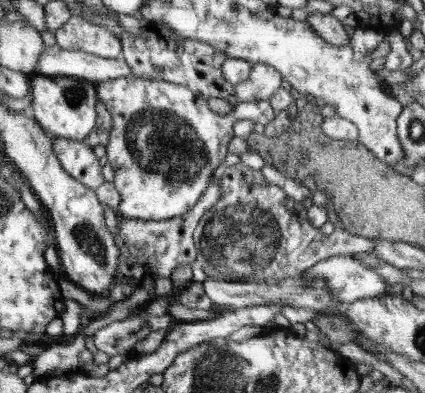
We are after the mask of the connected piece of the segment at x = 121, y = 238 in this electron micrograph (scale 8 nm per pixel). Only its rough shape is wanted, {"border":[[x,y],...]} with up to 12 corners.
{"border":[[217,171],[182,218],[125,219],[114,286],[172,296],[171,275],[193,264],[193,231],[221,199]]}

